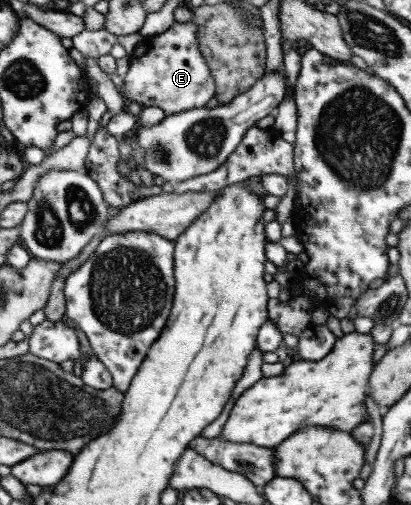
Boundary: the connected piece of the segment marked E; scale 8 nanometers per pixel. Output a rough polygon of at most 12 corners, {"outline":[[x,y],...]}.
{"outline":[[197,24],[142,36],[128,103],[166,115],[204,107],[215,80]]}

